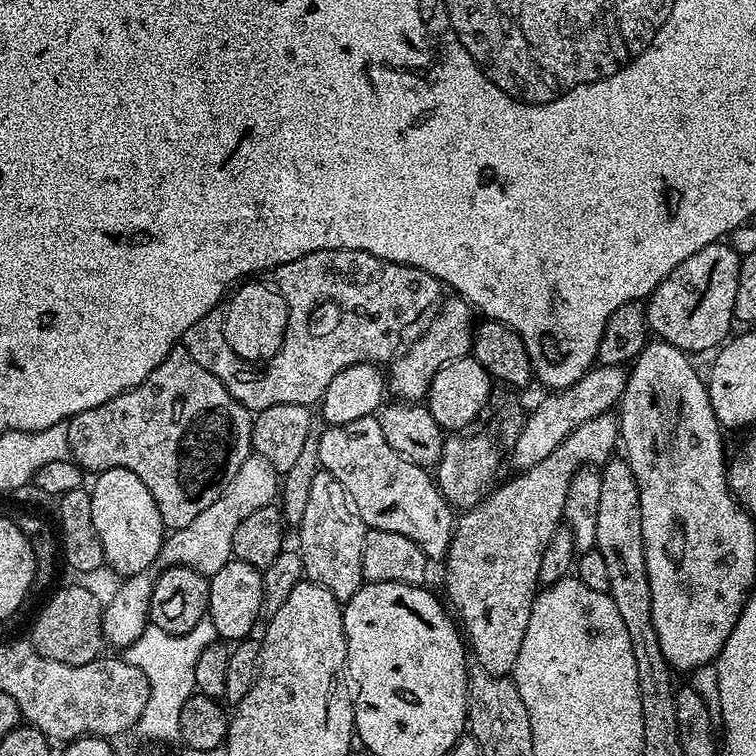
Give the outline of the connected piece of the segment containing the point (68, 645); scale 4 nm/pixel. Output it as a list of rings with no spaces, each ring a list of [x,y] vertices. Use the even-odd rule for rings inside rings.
[[[80,584],[58,588],[47,597],[49,600],[45,602],[44,609],[37,614],[36,621],[32,624],[30,643],[36,652],[45,656],[47,660],[82,666],[97,659],[101,655],[100,644],[105,643],[102,630],[102,600]]]

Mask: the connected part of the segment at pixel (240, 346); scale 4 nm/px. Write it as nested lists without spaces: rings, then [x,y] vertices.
[[[259,280],[241,283],[229,297],[226,310],[223,309],[221,328],[226,344],[244,361],[265,363],[276,355],[284,341],[288,325],[288,307],[285,298],[273,285],[266,286]]]

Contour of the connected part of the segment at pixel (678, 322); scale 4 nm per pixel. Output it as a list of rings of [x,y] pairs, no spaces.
[[[717,242],[690,254],[686,262],[682,262],[670,274],[666,274],[663,282],[652,291],[646,300],[648,313],[648,327],[653,333],[656,332],[665,344],[672,344],[685,354],[692,352],[708,352],[719,349],[729,339],[733,331],[734,298],[738,294],[738,274],[740,273],[740,261],[742,257],[734,251],[731,243]]]

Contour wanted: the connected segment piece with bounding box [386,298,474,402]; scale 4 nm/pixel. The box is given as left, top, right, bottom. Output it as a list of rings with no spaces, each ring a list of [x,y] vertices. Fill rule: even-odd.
[[[459,298],[445,299],[439,305],[440,317],[428,324],[428,329],[409,346],[405,347],[391,361],[390,369],[386,376],[386,384],[393,397],[404,402],[420,402],[427,397],[428,387],[432,385],[434,374],[442,370],[451,360],[457,360],[469,355],[472,350],[472,333],[474,331],[474,309],[467,300]],[[405,351],[405,352],[404,352]],[[404,352],[404,353],[403,353]]]

